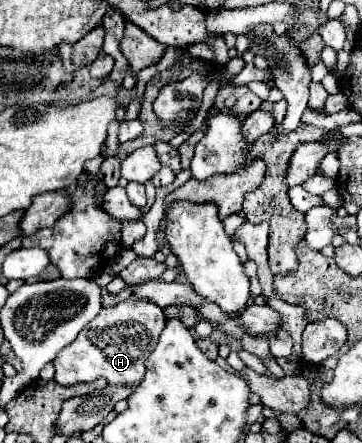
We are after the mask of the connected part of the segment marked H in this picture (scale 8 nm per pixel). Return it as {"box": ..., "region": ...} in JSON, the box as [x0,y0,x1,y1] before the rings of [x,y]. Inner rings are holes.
{"box":[53,299,165,385],"region":[[[125,299],[113,307],[103,307],[101,313],[83,329],[77,339],[67,345],[53,361],[55,379],[59,385],[95,381],[99,377],[109,383],[133,383],[145,375],[145,357],[157,345],[157,337],[165,327],[163,309],[137,299]]]}

